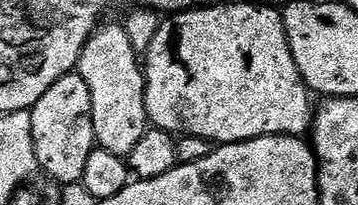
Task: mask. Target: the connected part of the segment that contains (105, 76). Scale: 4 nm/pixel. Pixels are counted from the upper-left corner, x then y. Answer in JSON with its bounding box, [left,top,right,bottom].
[77,24,149,159]

